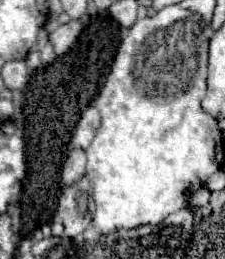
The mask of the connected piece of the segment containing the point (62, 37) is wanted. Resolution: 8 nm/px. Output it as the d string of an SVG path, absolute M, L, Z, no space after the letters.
M71 19L69 23L65 23L65 25L61 25L57 31L53 31L53 33L49 35L49 41L51 41L53 47L55 47L55 53L57 53L57 55L67 53L67 51L71 49L71 45L77 41L81 29L83 29L83 23L81 23L79 19Z

